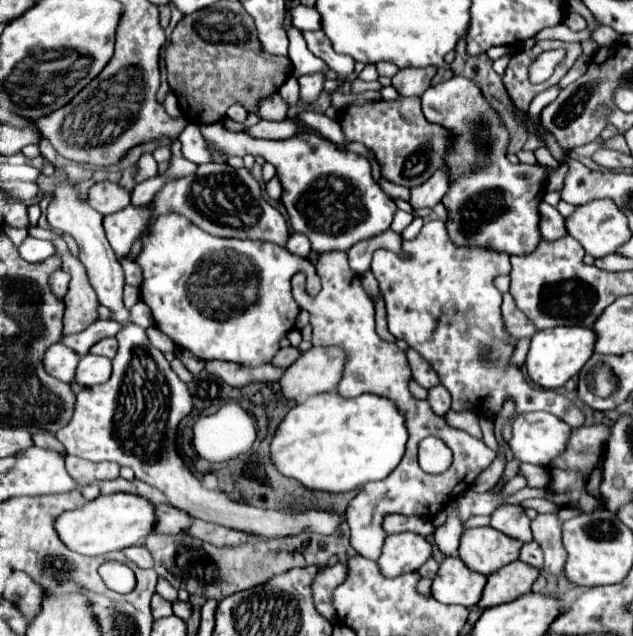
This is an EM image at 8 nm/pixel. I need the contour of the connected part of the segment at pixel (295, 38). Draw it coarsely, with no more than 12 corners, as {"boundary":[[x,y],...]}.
{"boundary":[[289,28],[293,76],[323,72],[336,80],[323,60],[309,52],[303,34]]}

